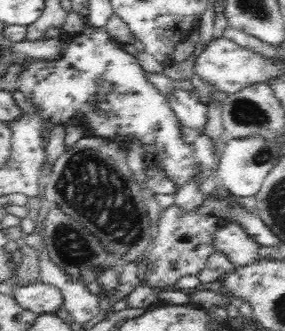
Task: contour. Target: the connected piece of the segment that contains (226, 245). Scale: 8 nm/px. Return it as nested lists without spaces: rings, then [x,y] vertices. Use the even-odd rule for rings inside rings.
[[[238,223],[223,227],[218,235],[218,248],[229,255],[235,266],[251,264],[269,256],[269,252]]]

